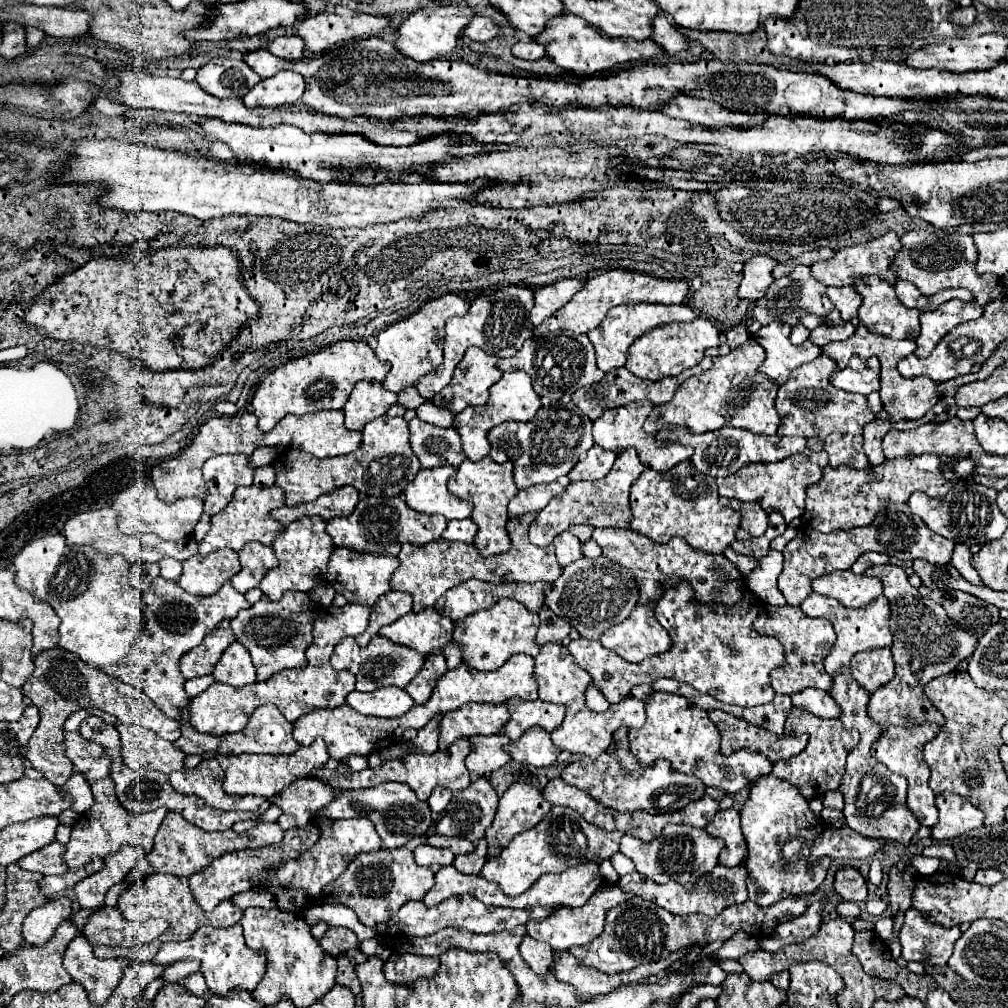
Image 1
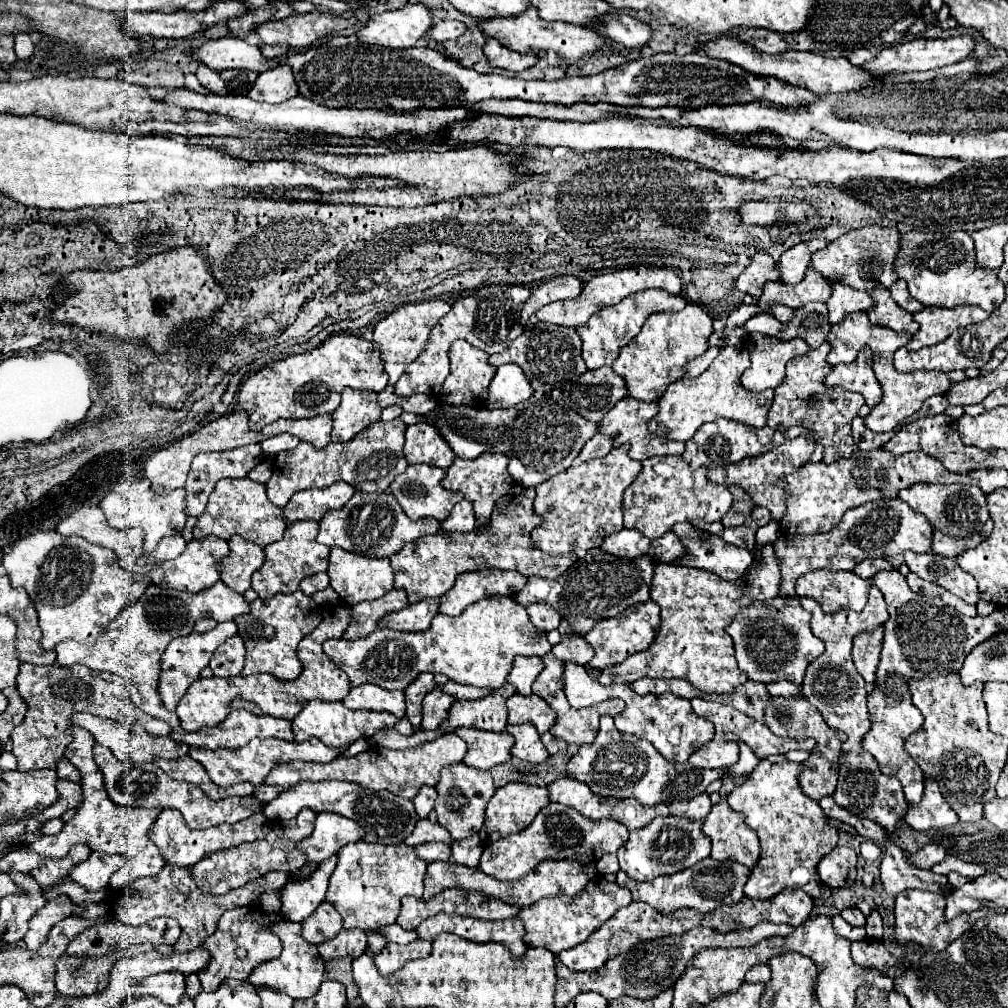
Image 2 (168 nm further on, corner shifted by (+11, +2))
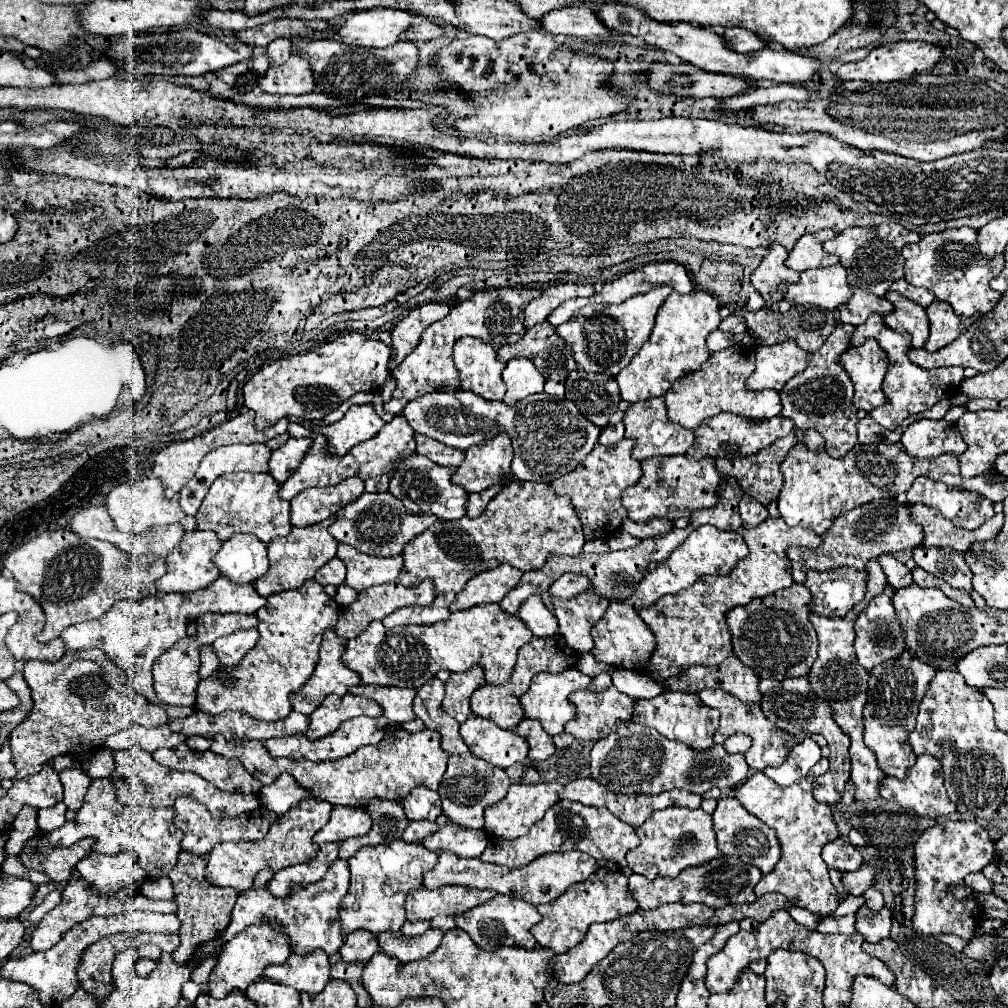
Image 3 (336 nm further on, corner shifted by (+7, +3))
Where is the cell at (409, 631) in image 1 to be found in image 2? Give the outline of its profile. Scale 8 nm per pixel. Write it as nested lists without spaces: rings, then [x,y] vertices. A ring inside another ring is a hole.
[[[425,599],[409,605],[407,609],[385,615],[379,621],[379,627],[395,629],[395,631],[425,631],[431,627],[431,619],[439,613],[439,599]]]

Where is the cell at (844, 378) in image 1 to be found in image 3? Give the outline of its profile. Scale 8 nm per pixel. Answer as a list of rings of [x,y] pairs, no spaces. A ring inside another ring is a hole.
[[[869,338],[859,348],[849,348],[841,356],[841,366],[849,374],[855,396],[853,404],[865,412],[885,404],[885,394],[881,390],[881,382],[887,372],[887,356],[883,354],[877,340]]]

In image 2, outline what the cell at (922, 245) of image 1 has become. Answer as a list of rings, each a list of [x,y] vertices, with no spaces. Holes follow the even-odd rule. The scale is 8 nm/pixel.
[[[965,231],[903,233],[901,249],[895,257],[895,271],[901,279],[907,281],[911,297],[921,301],[923,305],[939,305],[939,307],[979,305],[987,313],[993,313],[1005,299],[1005,289],[997,273],[975,265],[973,239]]]

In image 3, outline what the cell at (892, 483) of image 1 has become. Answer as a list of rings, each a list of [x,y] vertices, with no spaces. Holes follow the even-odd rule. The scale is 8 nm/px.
[[[796,427],[793,433],[801,444],[789,452],[781,464],[783,488],[779,494],[779,512],[789,526],[811,528],[815,534],[823,536],[843,512],[859,508],[877,498],[895,498],[907,492],[915,478],[927,476],[931,480],[945,482],[951,488],[961,488],[961,474],[957,458],[941,454],[937,458],[911,458],[905,454],[901,442],[897,444],[867,444],[853,448],[843,458],[831,458],[827,452],[811,452],[803,439],[803,432]]]

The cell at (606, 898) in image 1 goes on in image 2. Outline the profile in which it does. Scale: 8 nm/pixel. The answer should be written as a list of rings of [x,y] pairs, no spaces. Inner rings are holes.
[[[595,875],[589,885],[577,897],[549,897],[545,901],[537,901],[535,905],[523,907],[519,917],[525,923],[525,943],[533,947],[545,947],[555,955],[559,951],[571,949],[583,943],[597,927],[601,927],[619,907],[631,903],[631,893],[617,883],[609,883],[601,875]]]

